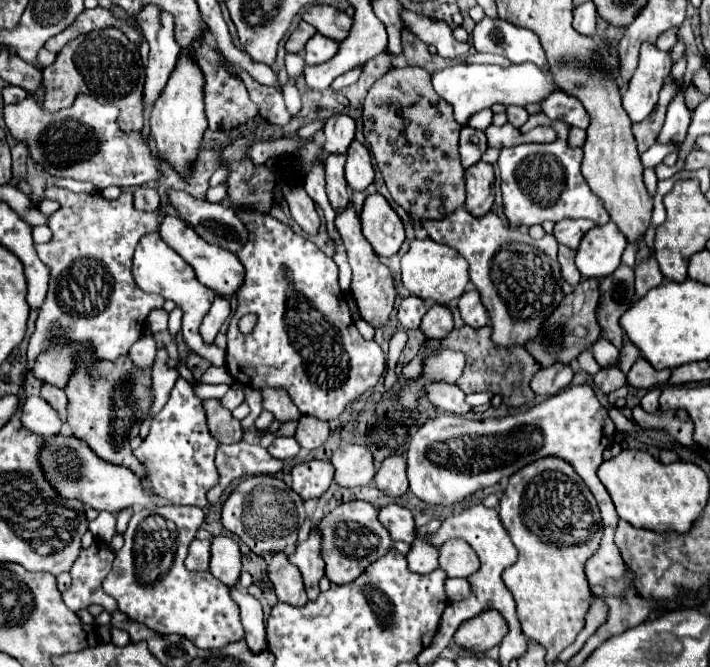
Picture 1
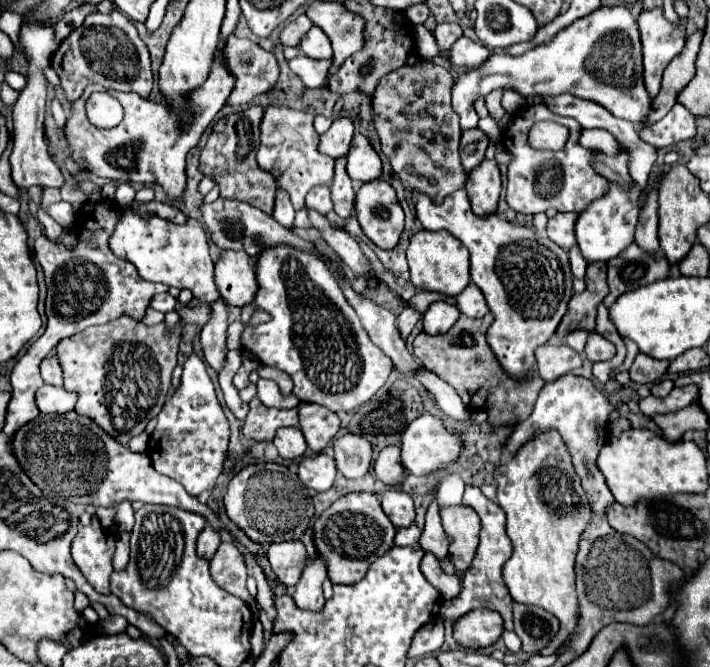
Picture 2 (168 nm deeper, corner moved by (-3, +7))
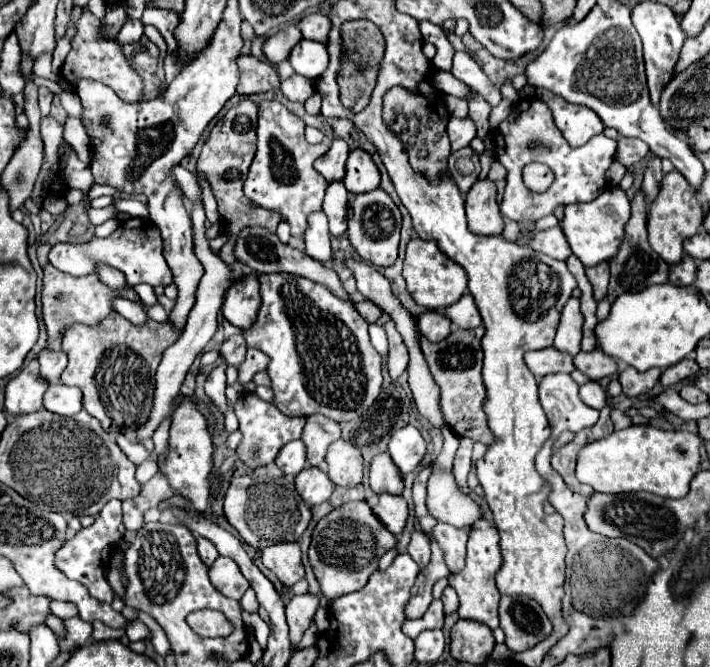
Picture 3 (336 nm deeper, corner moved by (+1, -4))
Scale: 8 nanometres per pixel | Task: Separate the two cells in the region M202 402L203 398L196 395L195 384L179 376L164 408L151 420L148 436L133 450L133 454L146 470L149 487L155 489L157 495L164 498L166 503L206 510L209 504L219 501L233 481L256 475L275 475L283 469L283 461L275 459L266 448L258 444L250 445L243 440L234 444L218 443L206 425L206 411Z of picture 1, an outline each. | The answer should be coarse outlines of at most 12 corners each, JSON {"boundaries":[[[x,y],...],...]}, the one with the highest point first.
{"boundaries":[[[179,376],[133,454],[166,503],[206,510],[220,443]],[[243,440],[220,444],[218,483],[207,493],[219,501],[233,481],[275,475],[283,461]]]}

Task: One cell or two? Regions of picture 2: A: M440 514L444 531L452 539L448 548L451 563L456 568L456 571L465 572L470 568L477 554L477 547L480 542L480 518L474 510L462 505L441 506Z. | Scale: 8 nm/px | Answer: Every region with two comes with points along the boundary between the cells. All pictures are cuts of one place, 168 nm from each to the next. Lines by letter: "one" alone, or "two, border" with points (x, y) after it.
A: one

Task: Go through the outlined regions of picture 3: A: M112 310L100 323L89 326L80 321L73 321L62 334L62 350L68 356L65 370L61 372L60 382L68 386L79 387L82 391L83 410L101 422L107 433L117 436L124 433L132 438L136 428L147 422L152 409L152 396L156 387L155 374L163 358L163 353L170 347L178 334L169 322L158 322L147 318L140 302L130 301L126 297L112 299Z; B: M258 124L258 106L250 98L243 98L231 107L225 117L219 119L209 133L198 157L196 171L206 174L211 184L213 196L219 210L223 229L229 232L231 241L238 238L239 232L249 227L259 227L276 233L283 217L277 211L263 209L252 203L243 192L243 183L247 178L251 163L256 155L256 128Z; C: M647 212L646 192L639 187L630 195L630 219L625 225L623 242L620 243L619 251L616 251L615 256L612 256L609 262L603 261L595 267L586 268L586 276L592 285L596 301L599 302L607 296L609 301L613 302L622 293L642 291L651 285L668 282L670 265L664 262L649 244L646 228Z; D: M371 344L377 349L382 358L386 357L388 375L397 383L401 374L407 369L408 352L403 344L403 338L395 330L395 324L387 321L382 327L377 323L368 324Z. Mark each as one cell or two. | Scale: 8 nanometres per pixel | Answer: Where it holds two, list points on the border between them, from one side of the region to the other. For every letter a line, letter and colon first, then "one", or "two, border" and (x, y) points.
A: two, border (112, 310), (114, 309), (131, 322), (142, 323), (147, 320)
B: one
C: two, border (608, 262), (609, 281), (606, 295)
D: two, border (382, 326), (387, 340), (387, 356)

